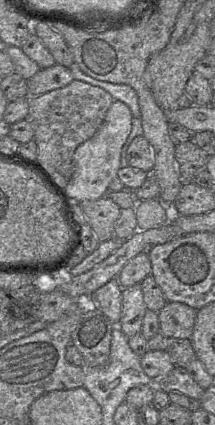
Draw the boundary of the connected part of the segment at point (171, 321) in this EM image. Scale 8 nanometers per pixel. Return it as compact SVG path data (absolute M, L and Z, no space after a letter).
M167 302L158 312L159 331L166 338L191 339L198 310L181 302Z

